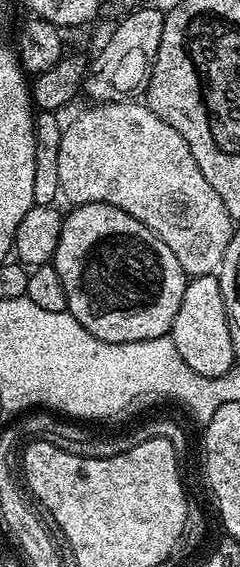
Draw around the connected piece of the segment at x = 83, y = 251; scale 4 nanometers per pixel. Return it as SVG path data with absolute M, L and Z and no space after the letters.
M81 203L71 210L64 215L54 260L58 277L62 277L62 289L66 289L67 311L104 343L150 341L168 335L174 317L178 317L178 305L182 305L182 293L186 293L189 281L182 265L178 265L178 257L174 257L174 253L170 253L164 242L146 229L142 221L114 205Z

